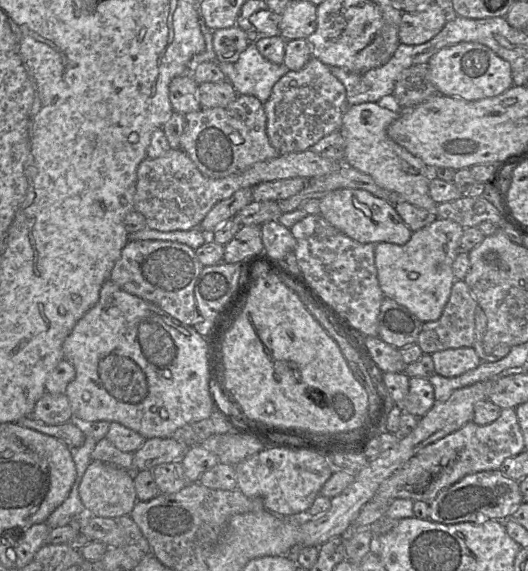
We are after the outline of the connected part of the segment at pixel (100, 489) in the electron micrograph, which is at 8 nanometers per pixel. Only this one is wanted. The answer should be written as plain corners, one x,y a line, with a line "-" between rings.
92,460
79,485
79,495
88,514
98,517
117,518
130,515
137,499
132,472
110,463

